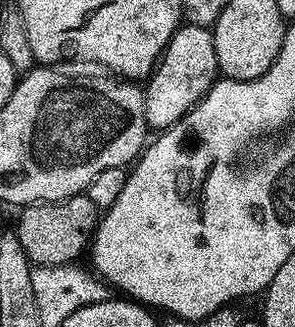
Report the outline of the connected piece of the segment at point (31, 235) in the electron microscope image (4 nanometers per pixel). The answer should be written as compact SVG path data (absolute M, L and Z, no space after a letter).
M85 193L65 198L63 202L39 202L33 206L24 206L21 207L19 214L22 215L18 218L16 233L20 244L23 245L24 252L27 254L27 260L34 266L64 266L77 263L81 259L78 257L85 250L87 253L100 221L98 206L92 204L92 200L87 198Z

